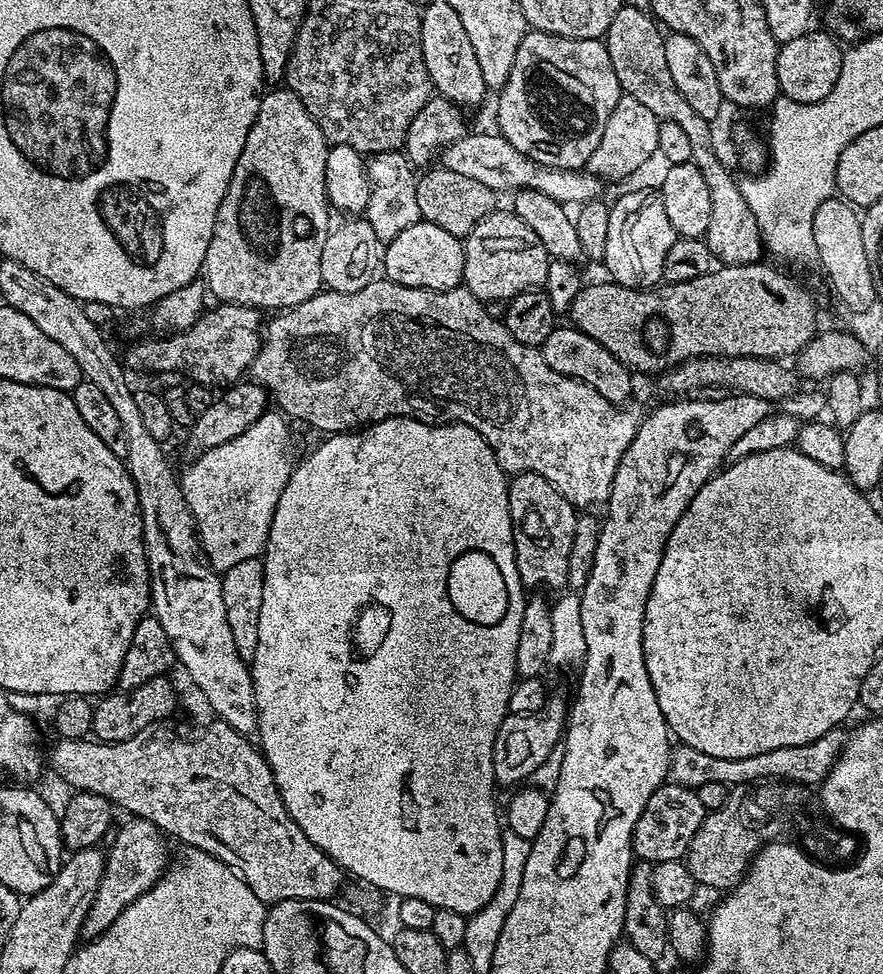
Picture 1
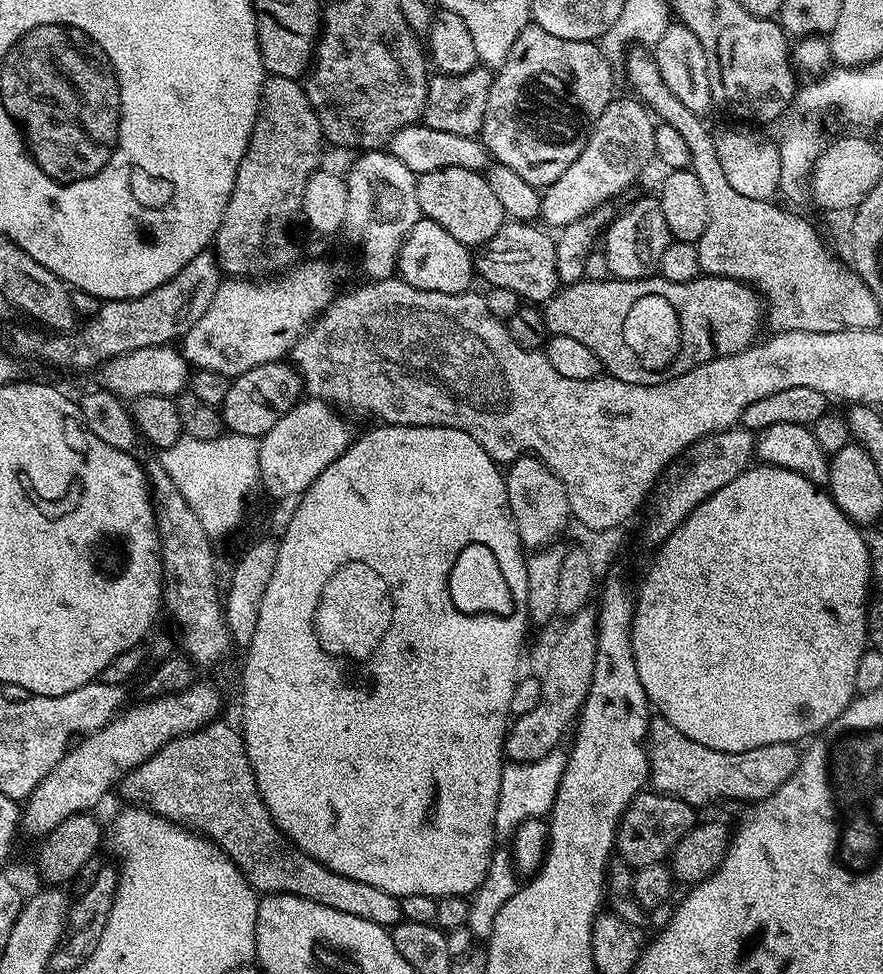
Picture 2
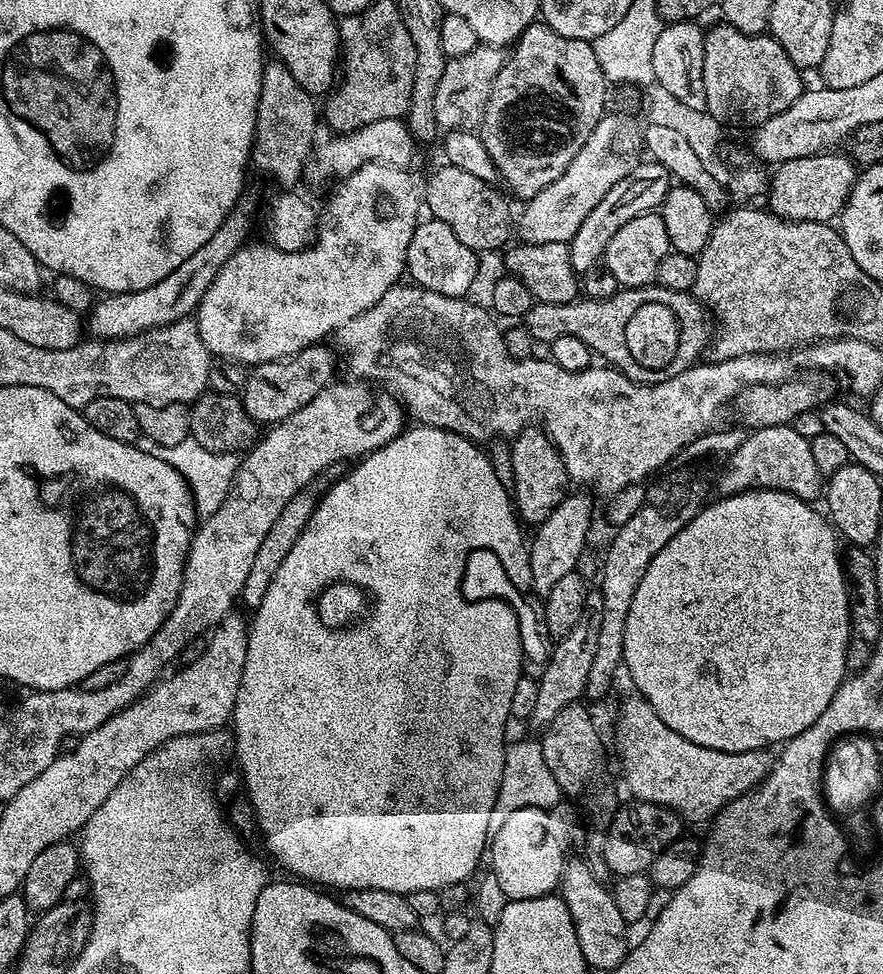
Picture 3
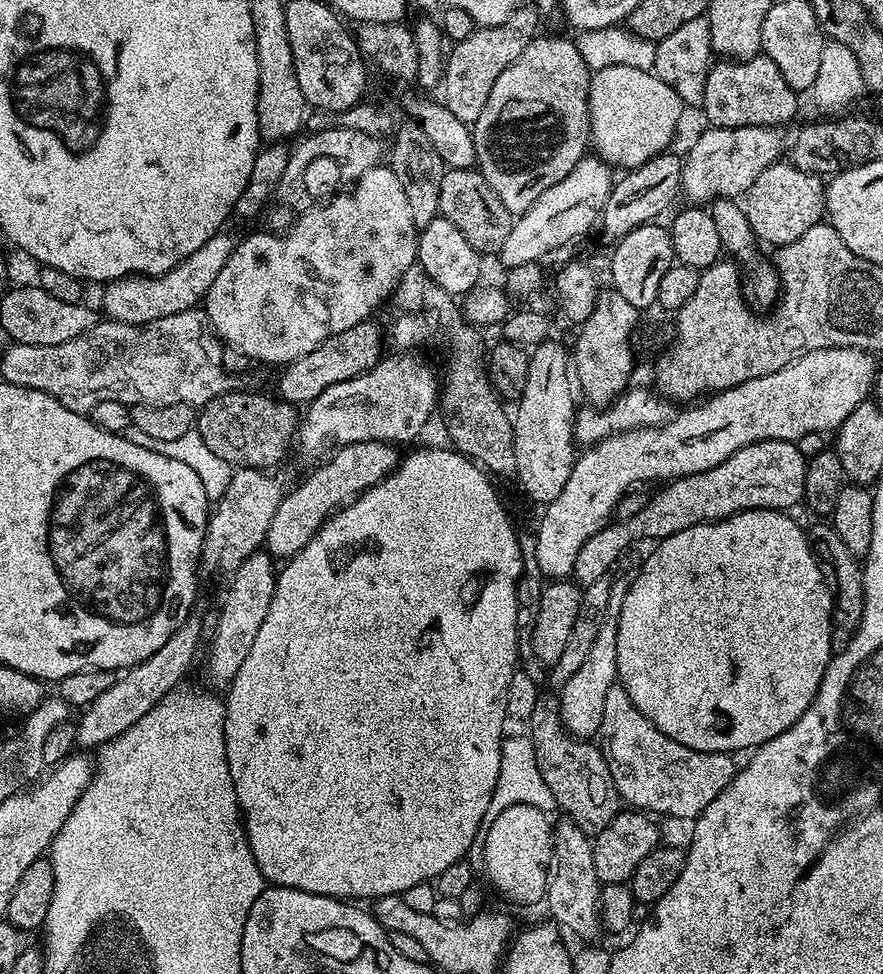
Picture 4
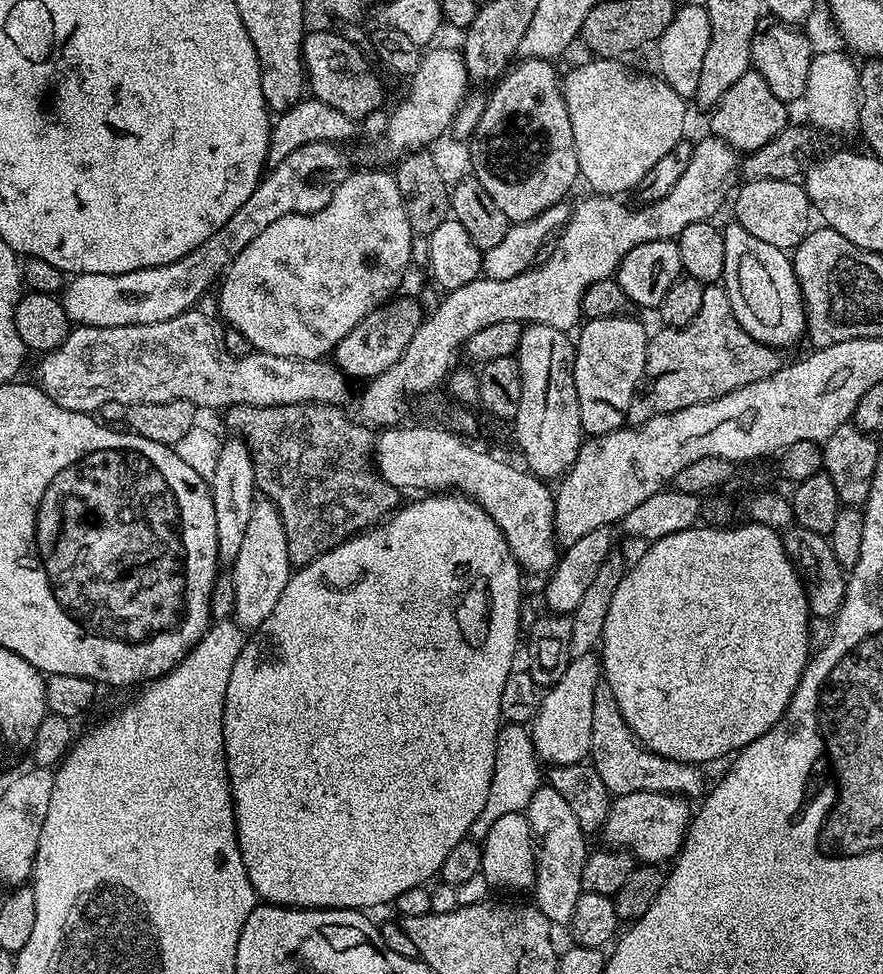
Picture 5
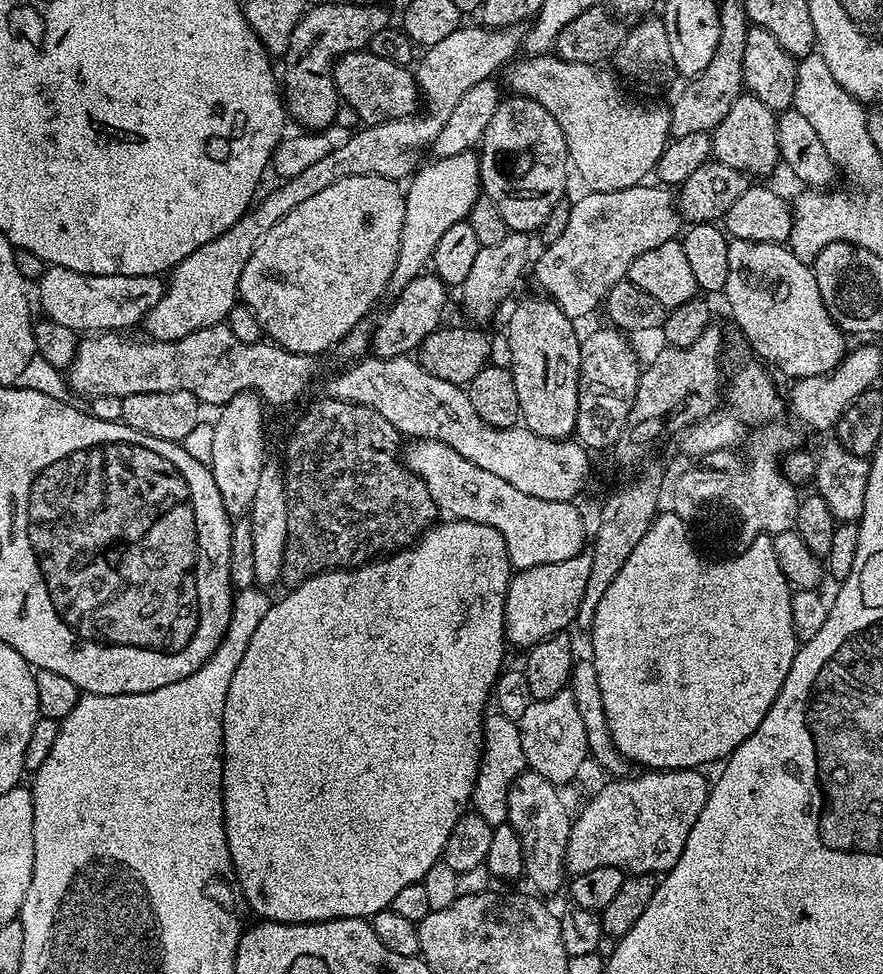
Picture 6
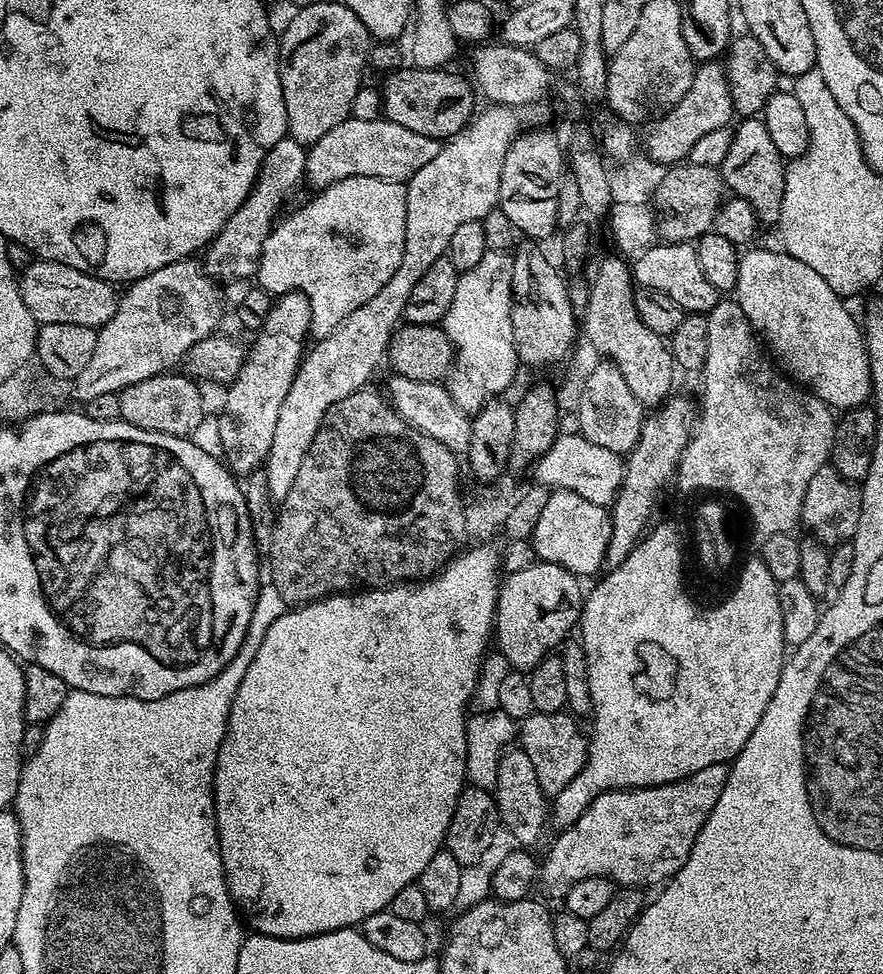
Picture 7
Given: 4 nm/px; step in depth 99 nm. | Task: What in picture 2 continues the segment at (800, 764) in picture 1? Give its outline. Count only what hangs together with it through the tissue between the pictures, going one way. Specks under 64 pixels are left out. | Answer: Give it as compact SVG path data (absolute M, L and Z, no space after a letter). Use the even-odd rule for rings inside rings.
M663 718L653 719L651 723L649 723L646 747L648 750L648 775L650 777L651 787L665 796L678 798L682 802L692 805L692 807L697 810L703 809L703 804L712 804L715 800L748 800L744 802L765 800L767 796L774 794L774 790L778 790L778 786L782 786L782 782L786 782L786 778L790 778L790 774L794 774L794 770L800 765L800 758L802 755L801 749L797 747L796 744L783 744L782 742L774 742L770 746L758 746L754 750L746 750L745 752L710 750L706 746L702 746L698 742L686 738L686 734L682 734L682 730L674 730L674 726L670 726L670 722L666 722Z

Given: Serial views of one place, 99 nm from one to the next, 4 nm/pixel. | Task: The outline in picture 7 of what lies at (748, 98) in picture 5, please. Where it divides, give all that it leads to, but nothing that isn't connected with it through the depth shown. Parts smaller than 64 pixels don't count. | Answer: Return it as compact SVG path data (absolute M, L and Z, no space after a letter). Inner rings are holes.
M744 118L739 123L735 125L730 150L726 150L726 158L719 167L725 189L733 197L750 202L750 206L756 211L757 221L761 225L779 225L786 161L778 154L770 138L770 130L766 130L763 119Z

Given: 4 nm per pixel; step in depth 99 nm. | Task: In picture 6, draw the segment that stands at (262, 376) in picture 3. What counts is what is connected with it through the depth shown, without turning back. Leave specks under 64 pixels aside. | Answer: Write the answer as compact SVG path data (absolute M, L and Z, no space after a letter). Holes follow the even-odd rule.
M421 274L414 277L401 292L395 293L392 305L384 312L370 332L370 348L381 359L398 358L415 353L420 343L433 330L441 327L444 311L448 308L449 285L443 284L435 274Z

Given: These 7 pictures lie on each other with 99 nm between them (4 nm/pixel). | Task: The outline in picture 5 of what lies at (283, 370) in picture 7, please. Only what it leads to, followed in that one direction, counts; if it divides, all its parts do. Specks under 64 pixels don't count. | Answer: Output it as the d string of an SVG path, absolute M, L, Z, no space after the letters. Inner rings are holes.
M243 439L226 440L220 447L217 469L214 478L209 480L209 488L214 502L215 525L218 537L219 565L230 568L240 552L243 537L246 533L248 521L252 514L258 489L254 478L253 460L250 458L249 448Z

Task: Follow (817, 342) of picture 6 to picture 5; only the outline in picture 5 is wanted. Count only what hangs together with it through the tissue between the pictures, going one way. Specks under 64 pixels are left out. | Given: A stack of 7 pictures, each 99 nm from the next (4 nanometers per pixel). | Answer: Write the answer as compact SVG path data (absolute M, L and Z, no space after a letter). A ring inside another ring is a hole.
M735 220L729 224L722 230L725 243L725 265L721 279L734 316L738 319L738 324L760 344L769 345L777 350L785 350L784 348L794 345L800 338L802 340L807 329L804 299L801 297L801 288L794 274L791 257L783 249L763 242L754 234L750 234Z

